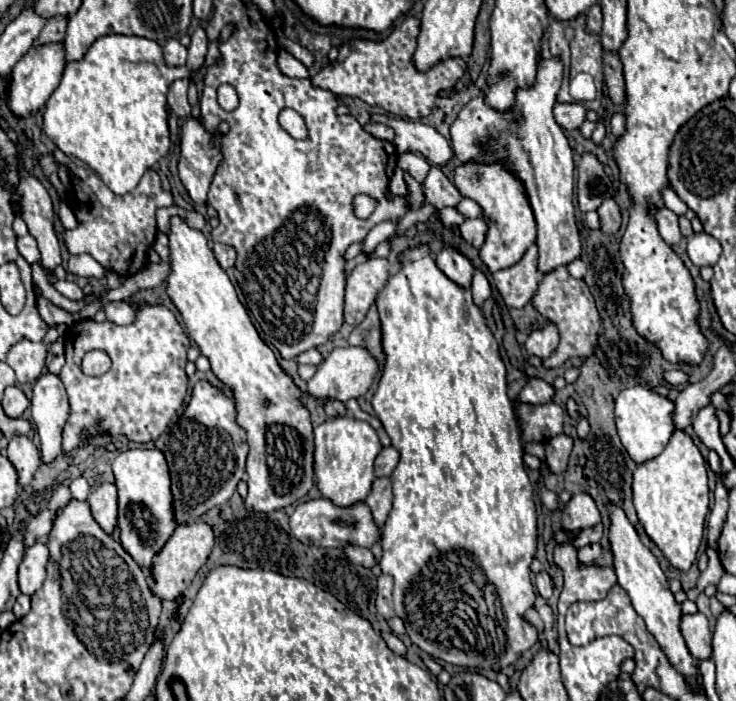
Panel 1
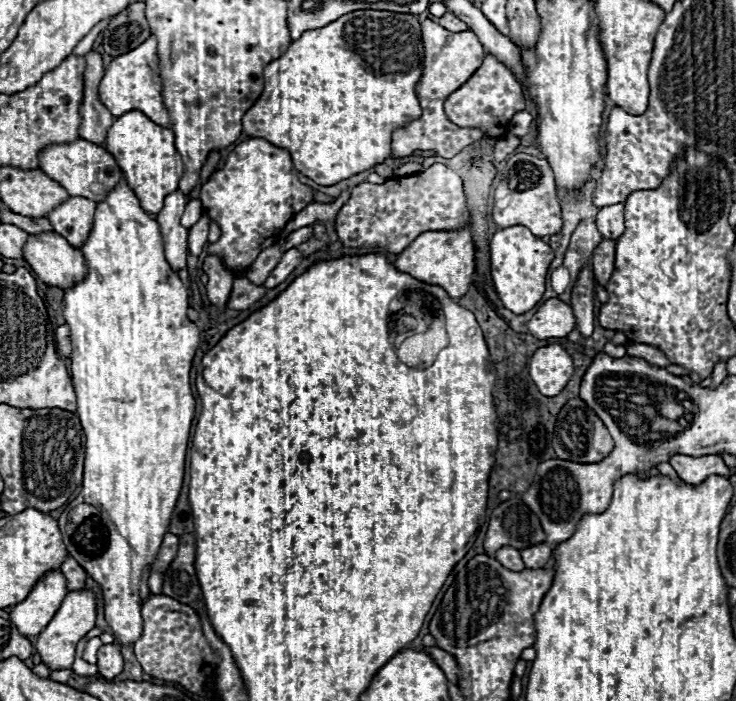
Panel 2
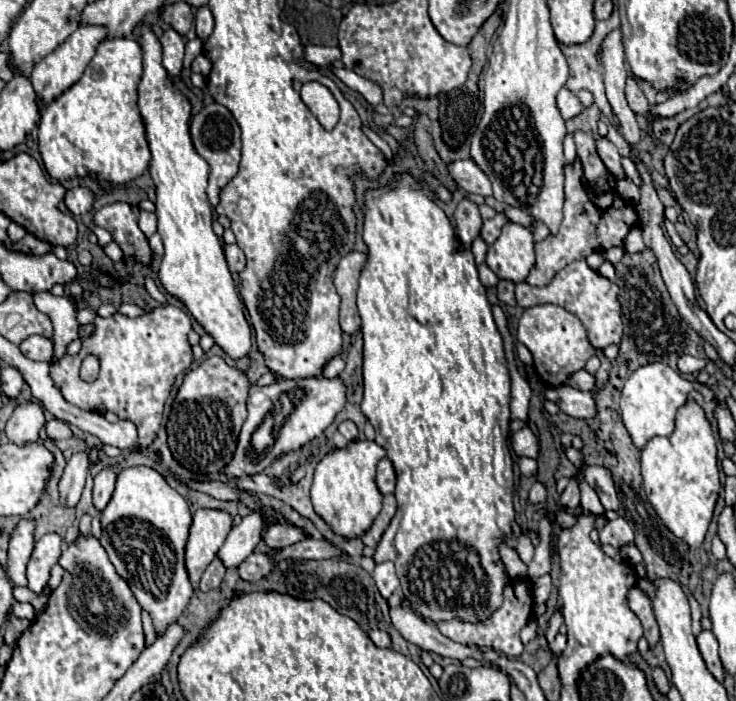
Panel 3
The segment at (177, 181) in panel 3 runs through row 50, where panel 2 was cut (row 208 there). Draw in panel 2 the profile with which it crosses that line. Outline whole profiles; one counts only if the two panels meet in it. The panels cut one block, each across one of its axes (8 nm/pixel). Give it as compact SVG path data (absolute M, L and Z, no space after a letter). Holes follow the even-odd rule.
M130 110L118 116L118 120L108 128L104 146L120 164L130 188L140 198L140 206L148 214L158 214L162 210L164 198L178 190L178 182L184 174L182 158L174 148L174 132L154 124L142 112Z

